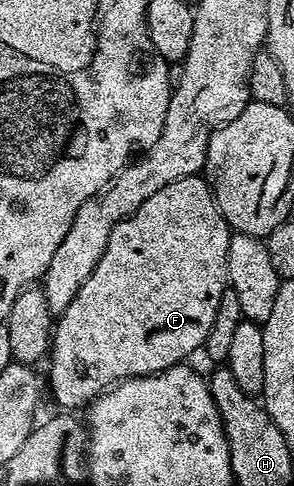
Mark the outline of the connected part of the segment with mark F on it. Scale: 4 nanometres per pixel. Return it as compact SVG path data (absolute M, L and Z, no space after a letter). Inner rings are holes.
M197 174L187 176L181 180L170 182L170 186L162 186L162 190L158 190L158 194L150 194L150 198L146 198L146 202L142 202L142 206L138 206L138 210L134 210L125 220L120 220L114 226L114 230L110 230L110 242L106 242L106 250L102 254L102 258L98 258L98 266L94 266L94 270L90 274L90 278L86 278L86 282L82 282L82 286L78 290L78 294L74 298L74 302L70 302L70 306L66 306L64 312L59 313L58 319L55 321L52 330L52 347L50 349L50 361L52 365L48 368L48 384L52 387L52 396L56 399L57 409L60 410L76 410L72 408L83 409L85 406L92 403L101 392L107 392L109 388L117 385L122 380L129 380L135 376L152 376L156 372L161 372L167 368L173 368L176 364L187 361L187 356L192 356L197 351L203 349L206 338L210 334L210 326L214 326L214 318L218 314L218 302L222 302L222 294L225 288L229 287L228 271L226 270L226 250L228 249L228 237L230 229L227 222L224 221L224 215L220 213L220 207L216 205L216 197L212 194L212 187L208 184L207 179L203 175Z

